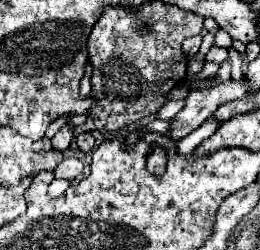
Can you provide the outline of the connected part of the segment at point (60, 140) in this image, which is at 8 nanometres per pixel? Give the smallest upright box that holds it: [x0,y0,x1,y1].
[52,124,72,152]

